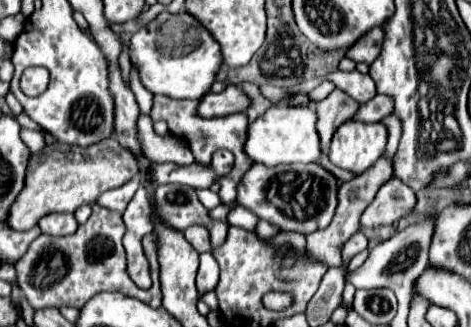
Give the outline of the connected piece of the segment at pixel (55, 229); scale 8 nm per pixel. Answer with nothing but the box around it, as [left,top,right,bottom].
[38,213,78,235]

